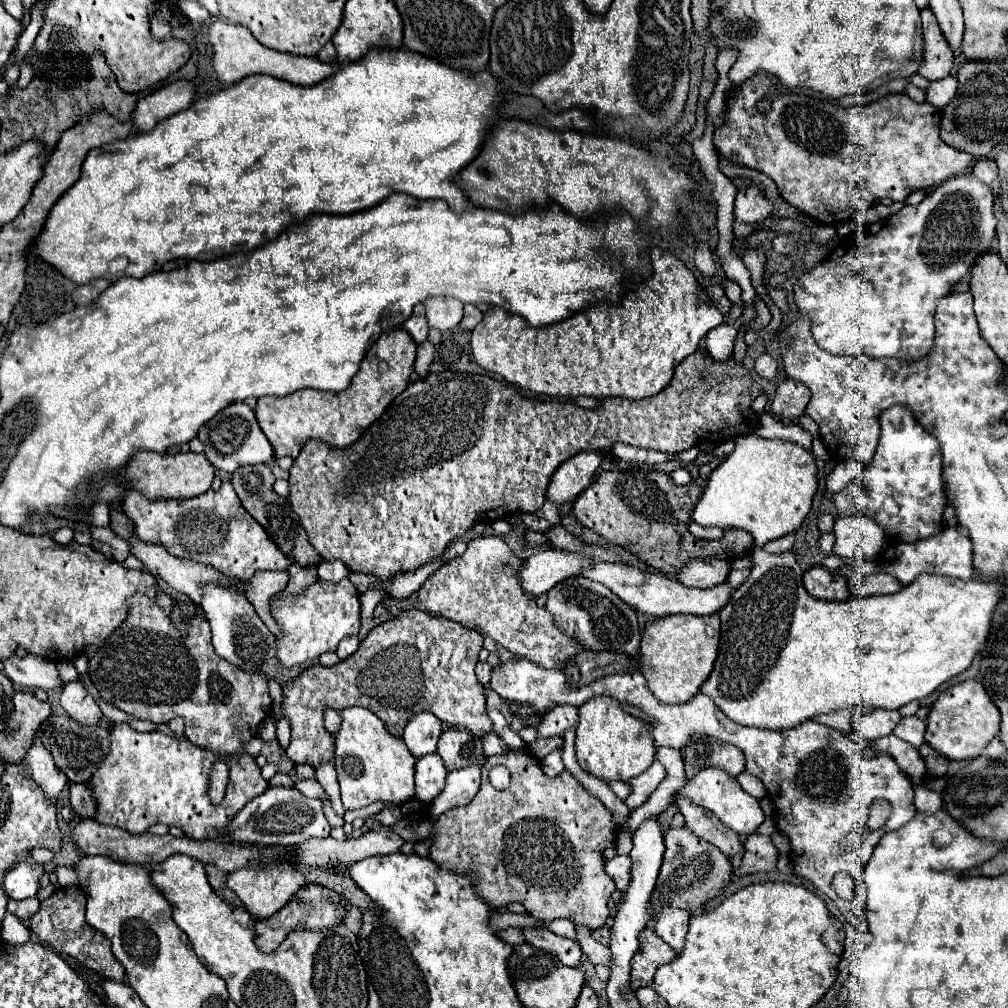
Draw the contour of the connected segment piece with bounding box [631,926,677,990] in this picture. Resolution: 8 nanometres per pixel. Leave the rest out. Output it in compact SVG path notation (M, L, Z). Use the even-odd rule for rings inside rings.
M647 926L639 936L639 950L635 952L635 958L631 960L631 988L643 988L649 986L655 978L655 972L663 964L671 964L677 954L675 950L663 942L651 926Z

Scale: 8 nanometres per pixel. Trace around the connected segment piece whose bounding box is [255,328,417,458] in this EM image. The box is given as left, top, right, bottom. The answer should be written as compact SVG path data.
M395 328L391 332L381 334L379 340L369 348L359 372L353 376L349 388L345 388L343 392L323 392L305 388L285 398L259 398L255 416L263 434L273 446L275 458L295 458L309 438L317 438L337 448L353 444L363 434L363 430L385 412L385 408L395 400L395 396L407 388L409 376L413 372L415 350L417 344L409 336L409 332L403 328Z

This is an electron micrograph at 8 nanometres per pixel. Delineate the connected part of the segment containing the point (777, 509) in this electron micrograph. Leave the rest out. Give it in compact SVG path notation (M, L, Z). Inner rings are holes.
M757 434L739 436L735 442L737 442L737 446L727 456L727 460L721 462L711 472L705 490L703 490L699 502L695 504L695 510L691 512L691 520L697 522L699 526L705 526L705 528L717 526L723 530L729 530L729 528L745 530L753 536L755 546L765 546L769 540L777 540L785 534L795 532L801 526L807 512L811 510L813 494L817 490L815 458L809 450L805 450L793 442L767 440Z

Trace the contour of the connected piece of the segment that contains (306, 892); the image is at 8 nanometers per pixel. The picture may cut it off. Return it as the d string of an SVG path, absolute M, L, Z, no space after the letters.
M309 884L305 888L301 888L293 900L281 908L277 914L273 914L271 918L265 918L265 920L259 920L257 926L255 926L255 932L257 932L257 946L263 950L263 952L273 952L283 940L285 936L295 930L295 928L313 928L313 930L323 930L323 928L331 928L335 924L341 922L343 918L343 906L341 906L341 898L335 890L331 888L325 888L325 886L319 886L319 884Z

